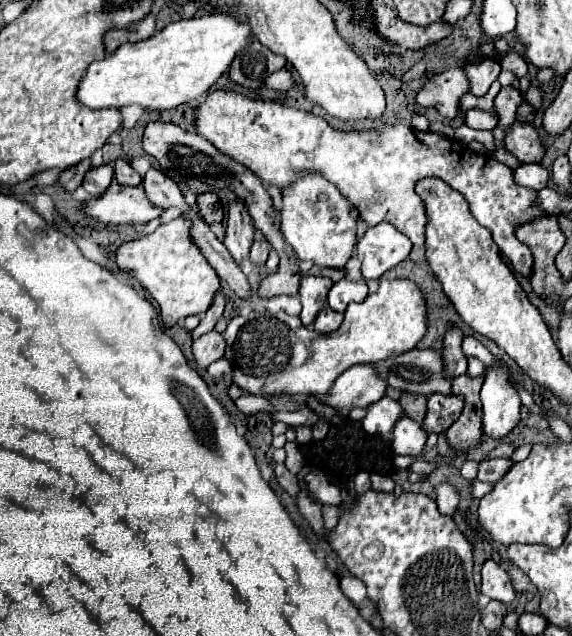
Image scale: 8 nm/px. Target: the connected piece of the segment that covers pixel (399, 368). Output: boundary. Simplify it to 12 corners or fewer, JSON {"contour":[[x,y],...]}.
{"contour":[[412,349],[378,361],[388,387],[450,393],[440,353]]}

